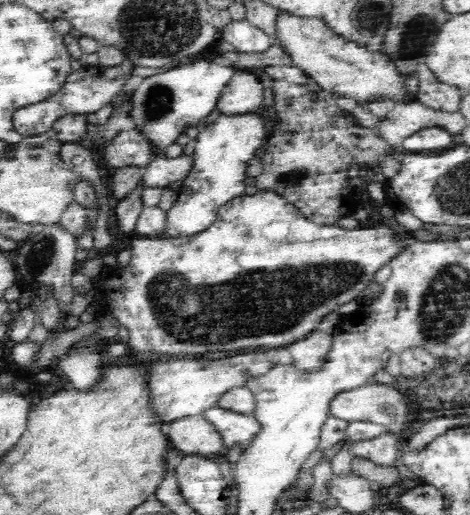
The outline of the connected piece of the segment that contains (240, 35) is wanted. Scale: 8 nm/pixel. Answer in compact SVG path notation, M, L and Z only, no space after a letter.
M247 20L227 24L221 29L220 38L233 44L237 51L249 54L265 54L278 41L277 35L270 35Z

